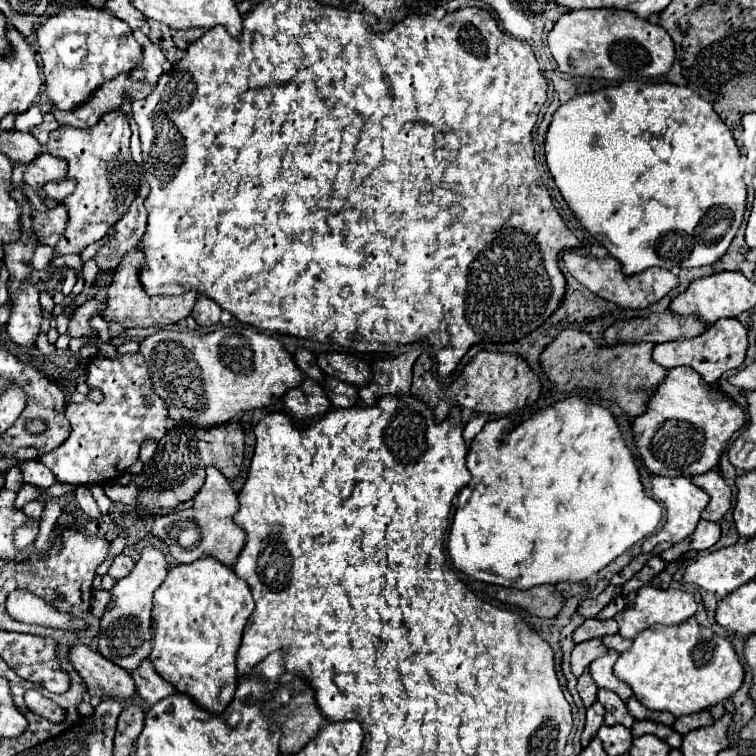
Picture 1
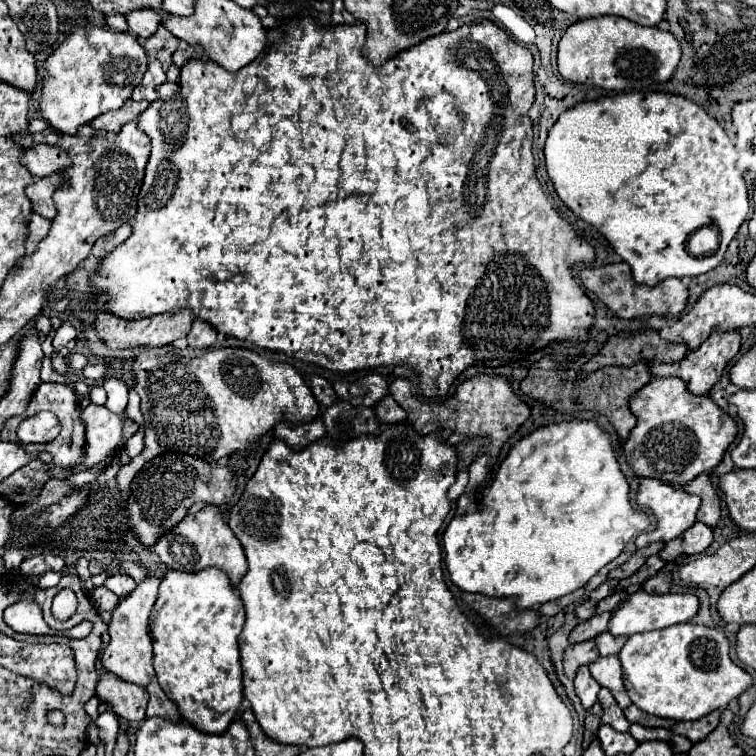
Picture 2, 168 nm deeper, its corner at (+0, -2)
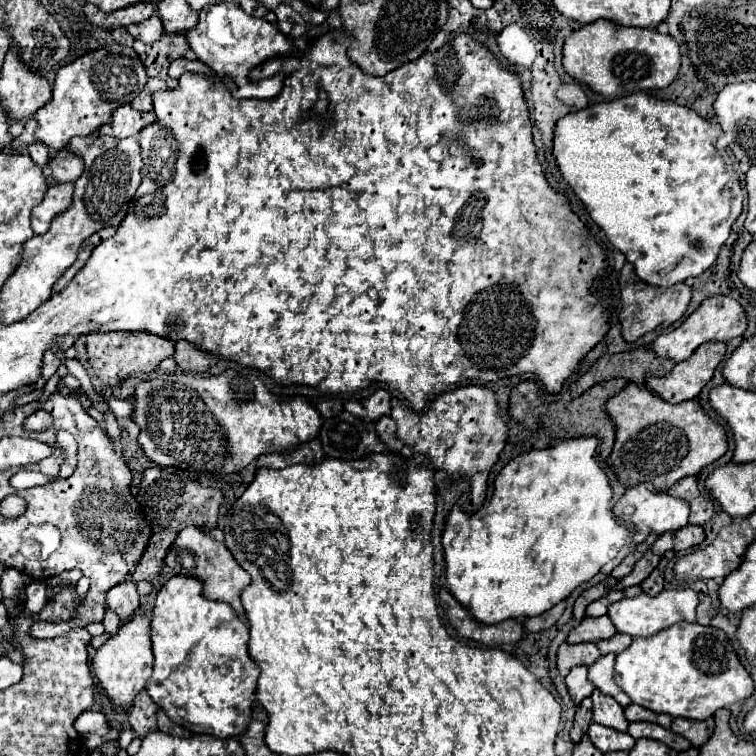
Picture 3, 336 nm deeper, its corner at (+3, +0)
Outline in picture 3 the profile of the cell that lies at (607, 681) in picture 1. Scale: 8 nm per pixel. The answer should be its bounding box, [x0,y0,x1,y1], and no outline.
[589,655,631,707]

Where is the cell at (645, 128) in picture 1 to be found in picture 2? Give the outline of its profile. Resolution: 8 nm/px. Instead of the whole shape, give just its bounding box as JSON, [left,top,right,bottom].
[544,91,748,285]

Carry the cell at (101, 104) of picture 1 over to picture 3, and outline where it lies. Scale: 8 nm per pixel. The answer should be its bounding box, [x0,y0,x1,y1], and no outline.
[99,105,157,137]

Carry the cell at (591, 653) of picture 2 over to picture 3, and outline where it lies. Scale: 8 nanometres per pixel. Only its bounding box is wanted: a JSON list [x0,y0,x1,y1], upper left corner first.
[557,643,601,677]

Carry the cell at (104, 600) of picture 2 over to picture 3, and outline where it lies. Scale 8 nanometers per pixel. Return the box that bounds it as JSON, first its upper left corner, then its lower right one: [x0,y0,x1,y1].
[103,607,121,635]

